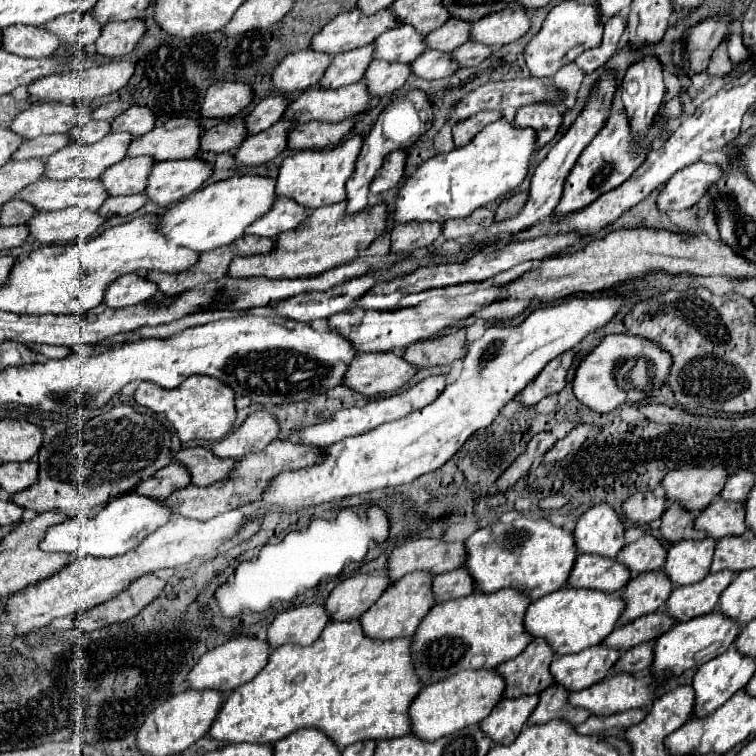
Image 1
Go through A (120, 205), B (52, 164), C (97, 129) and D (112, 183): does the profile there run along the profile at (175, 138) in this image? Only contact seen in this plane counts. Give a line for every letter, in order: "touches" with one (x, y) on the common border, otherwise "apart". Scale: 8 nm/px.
A: apart
B: touches (129, 146)
C: apart
D: touches (143, 155)

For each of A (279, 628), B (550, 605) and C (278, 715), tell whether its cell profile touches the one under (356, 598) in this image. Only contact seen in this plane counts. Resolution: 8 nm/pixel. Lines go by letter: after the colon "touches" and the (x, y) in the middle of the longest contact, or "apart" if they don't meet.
A: touches (327, 612)
B: apart
C: touches (345, 620)

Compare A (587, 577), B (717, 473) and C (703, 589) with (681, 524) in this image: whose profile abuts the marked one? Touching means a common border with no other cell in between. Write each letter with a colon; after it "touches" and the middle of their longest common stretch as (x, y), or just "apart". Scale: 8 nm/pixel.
A: apart
B: touches (684, 507)
C: apart

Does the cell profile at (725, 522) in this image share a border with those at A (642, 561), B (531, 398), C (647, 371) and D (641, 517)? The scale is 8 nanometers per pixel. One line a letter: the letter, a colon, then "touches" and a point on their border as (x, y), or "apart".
A: apart
B: apart
C: apart
D: apart

